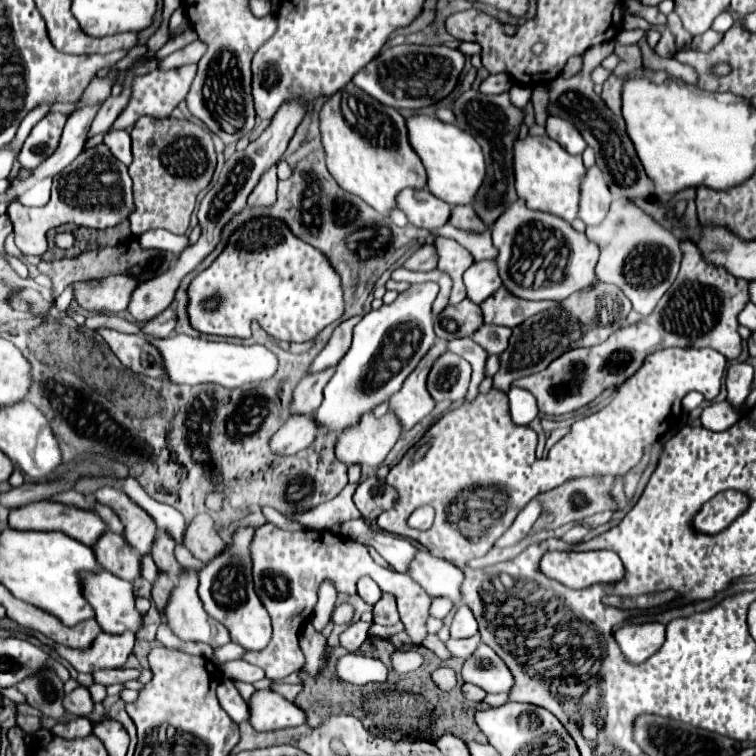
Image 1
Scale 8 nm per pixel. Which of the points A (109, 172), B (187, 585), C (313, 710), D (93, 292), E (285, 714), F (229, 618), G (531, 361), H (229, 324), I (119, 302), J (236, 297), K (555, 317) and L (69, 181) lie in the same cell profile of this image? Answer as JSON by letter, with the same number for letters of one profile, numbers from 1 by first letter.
{"A":1,"B":2,"C":3,"D":4,"E":5,"F":6,"G":7,"H":8,"I":4,"J":8,"K":7,"L":1}

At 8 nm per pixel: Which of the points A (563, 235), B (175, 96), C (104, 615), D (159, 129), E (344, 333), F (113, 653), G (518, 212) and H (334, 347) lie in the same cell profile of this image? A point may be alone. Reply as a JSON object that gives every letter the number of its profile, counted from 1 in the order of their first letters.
{"A":1,"B":2,"C":3,"D":4,"E":5,"F":6,"G":1,"H":5}

